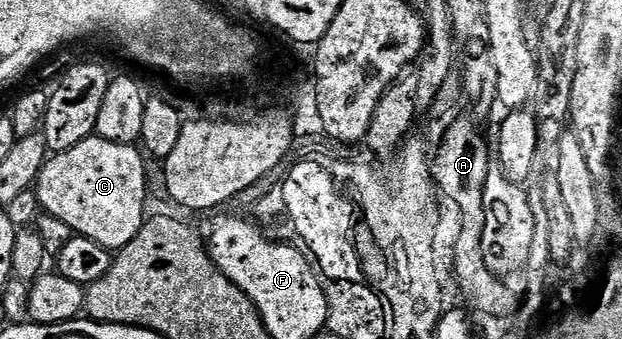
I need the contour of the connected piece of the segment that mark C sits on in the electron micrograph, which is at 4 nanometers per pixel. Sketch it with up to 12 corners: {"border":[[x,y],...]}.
{"border":[[100,137],[50,154],[44,214],[120,251],[147,218],[136,146]]}

